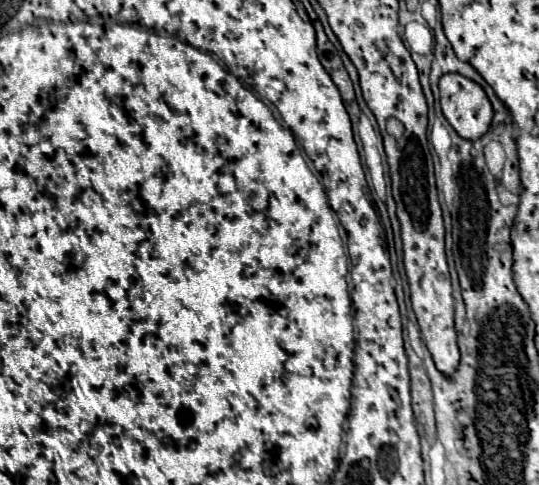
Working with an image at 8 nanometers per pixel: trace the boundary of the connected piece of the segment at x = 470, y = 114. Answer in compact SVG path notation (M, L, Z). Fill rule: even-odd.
M447 73L439 79L439 93L445 119L463 139L475 141L487 133L493 107L481 85L463 75Z

